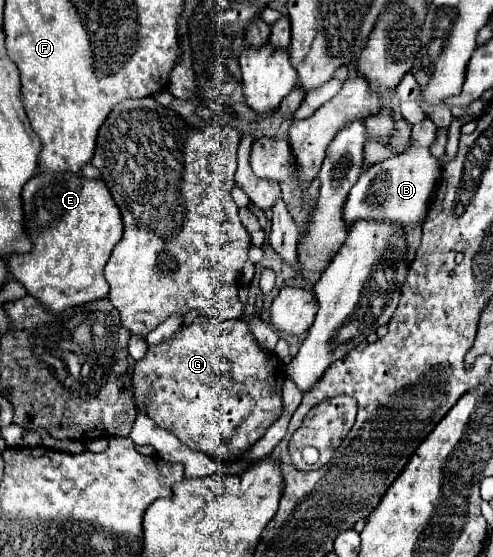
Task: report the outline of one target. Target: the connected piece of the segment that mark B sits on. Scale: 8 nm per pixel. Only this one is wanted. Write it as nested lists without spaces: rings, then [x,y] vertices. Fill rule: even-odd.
[[[426,117],[422,123],[412,125],[412,145],[406,153],[396,155],[388,161],[376,163],[370,169],[364,169],[356,185],[350,189],[346,197],[346,207],[342,207],[342,217],[346,223],[354,223],[358,217],[364,219],[382,219],[390,223],[398,223],[402,227],[408,227],[416,221],[424,221],[430,201],[434,197],[440,169],[436,157],[430,153],[430,145],[436,139],[436,125],[430,117]]]

